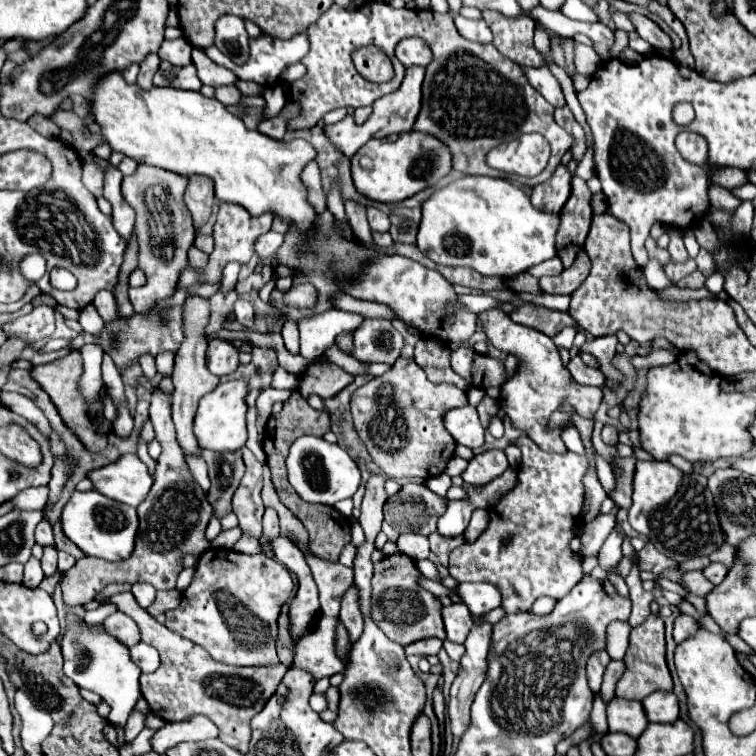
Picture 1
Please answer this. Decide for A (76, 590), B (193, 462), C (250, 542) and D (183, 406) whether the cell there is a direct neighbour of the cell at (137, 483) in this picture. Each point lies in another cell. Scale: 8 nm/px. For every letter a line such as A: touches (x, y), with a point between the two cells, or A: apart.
A: touches (147, 493)
B: apart
C: apart
D: apart

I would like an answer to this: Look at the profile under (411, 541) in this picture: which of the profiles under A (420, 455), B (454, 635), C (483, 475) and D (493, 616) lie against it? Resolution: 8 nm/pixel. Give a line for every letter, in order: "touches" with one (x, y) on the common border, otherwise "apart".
A: apart
B: apart
C: apart
D: apart

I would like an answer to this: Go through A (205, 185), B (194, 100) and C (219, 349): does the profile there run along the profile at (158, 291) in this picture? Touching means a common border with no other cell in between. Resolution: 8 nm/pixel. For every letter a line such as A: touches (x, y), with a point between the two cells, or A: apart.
A: touches (187, 207)
B: touches (164, 169)
C: apart

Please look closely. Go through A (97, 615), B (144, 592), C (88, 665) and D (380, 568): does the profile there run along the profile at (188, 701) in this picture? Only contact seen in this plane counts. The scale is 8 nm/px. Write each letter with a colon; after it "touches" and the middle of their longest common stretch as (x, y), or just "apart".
A: touches (112, 603)
B: touches (137, 601)
C: touches (139, 685)
D: apart

